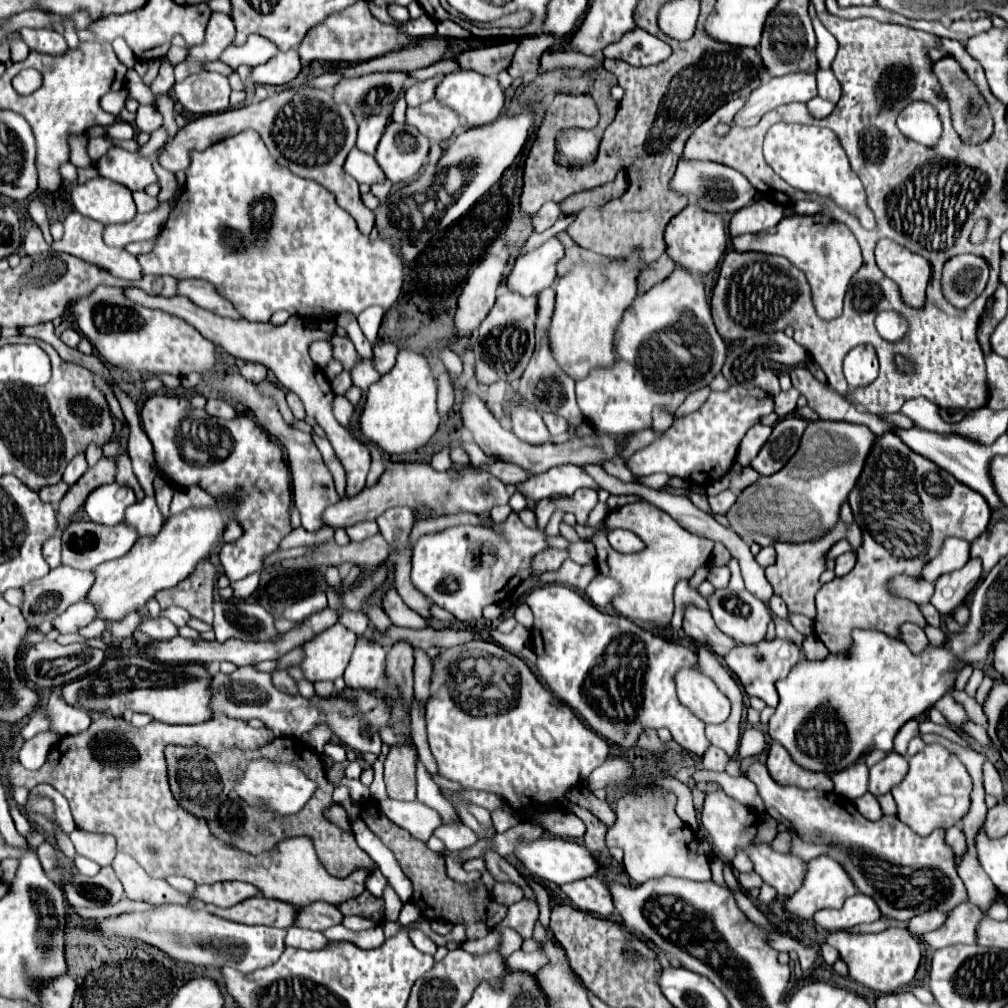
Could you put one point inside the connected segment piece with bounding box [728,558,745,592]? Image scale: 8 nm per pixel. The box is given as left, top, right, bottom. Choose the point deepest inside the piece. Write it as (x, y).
(736, 583)

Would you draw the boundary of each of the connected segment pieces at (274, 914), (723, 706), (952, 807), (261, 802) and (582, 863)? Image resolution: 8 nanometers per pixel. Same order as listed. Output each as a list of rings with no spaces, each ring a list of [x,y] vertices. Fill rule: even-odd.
[[[262,894],[248,898],[232,908],[218,908],[212,904],[206,904],[206,910],[232,920],[232,922],[240,922],[240,924],[264,924],[264,926],[274,926],[274,928],[288,928],[294,924],[294,916],[296,916],[296,908],[280,902],[280,900],[268,900]]]
[[[684,668],[676,676],[678,698],[706,724],[722,724],[730,716],[730,700],[698,668]]]
[[[928,744],[922,752],[910,758],[910,770],[900,786],[892,790],[898,804],[898,818],[906,822],[916,834],[924,836],[934,828],[950,828],[962,820],[970,808],[972,778],[966,766],[944,746]]]
[[[254,760],[248,764],[244,778],[236,784],[236,792],[248,802],[258,808],[268,808],[280,814],[294,814],[298,812],[308,798],[314,794],[316,784],[304,776],[304,772],[296,766],[288,764],[274,764],[270,760]]]
[[[542,836],[534,842],[520,842],[516,846],[518,860],[530,870],[530,874],[542,882],[556,882],[556,884],[566,884],[572,880],[582,880],[596,876],[602,868],[602,864],[586,850],[586,846],[574,842],[574,840],[564,840],[564,838],[552,838],[552,836]]]

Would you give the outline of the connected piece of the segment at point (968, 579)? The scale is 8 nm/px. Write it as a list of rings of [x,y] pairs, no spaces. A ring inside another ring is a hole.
[[[970,558],[964,568],[940,576],[936,580],[936,592],[932,596],[932,604],[936,606],[936,610],[940,614],[950,614],[974,590],[980,576],[982,576],[980,558]]]

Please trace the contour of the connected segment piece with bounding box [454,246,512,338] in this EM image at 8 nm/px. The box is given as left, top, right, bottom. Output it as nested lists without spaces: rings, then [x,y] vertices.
[[[498,246],[496,250],[488,252],[486,258],[472,270],[460,298],[458,298],[458,308],[456,308],[456,316],[454,316],[454,334],[458,338],[468,338],[472,336],[472,332],[480,326],[480,322],[486,318],[486,314],[490,312],[490,308],[494,306],[496,300],[496,288],[502,280],[504,270],[508,268],[508,264],[512,262],[512,254],[508,252],[508,248]]]

